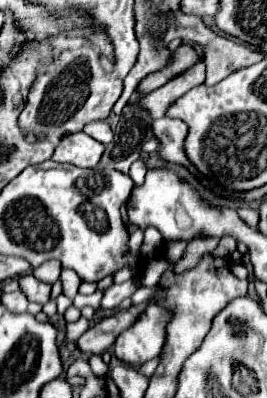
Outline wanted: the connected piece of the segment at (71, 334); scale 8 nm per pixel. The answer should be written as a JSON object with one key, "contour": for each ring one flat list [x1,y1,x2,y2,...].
{"contour":[[83,316,74,323,66,323,65,343,74,343,89,327,90,321]]}

